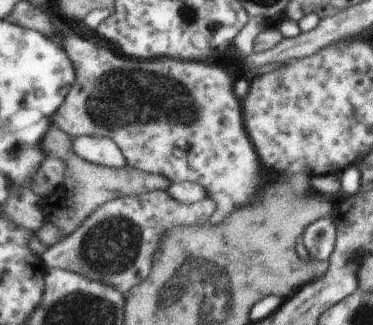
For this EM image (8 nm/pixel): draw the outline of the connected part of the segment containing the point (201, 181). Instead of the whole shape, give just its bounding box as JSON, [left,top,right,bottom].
[51,27,268,224]

